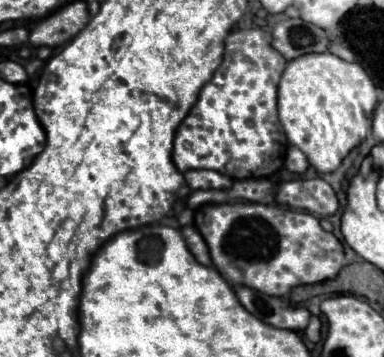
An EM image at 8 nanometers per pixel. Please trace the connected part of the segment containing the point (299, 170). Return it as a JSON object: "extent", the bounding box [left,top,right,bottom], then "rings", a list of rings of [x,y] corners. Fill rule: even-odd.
{"extent":[285,146,309,174],"rings":[[[289,146],[287,150],[287,158],[285,158],[285,168],[293,174],[303,174],[307,168],[309,168],[309,162],[307,162],[307,156],[295,148],[295,146]]]}

